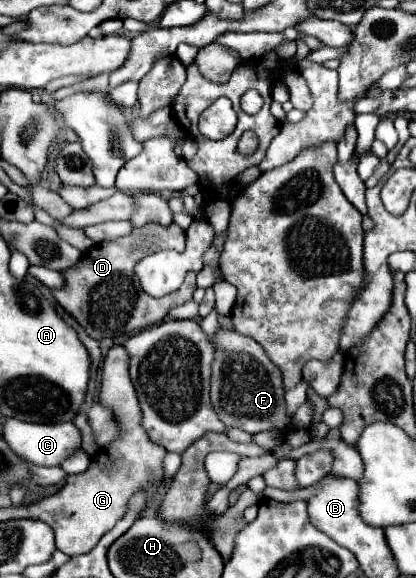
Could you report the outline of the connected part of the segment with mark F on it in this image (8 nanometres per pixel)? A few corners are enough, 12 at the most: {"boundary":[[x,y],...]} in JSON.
{"boundary":[[236,330],[212,336],[212,404],[248,434],[290,430],[280,368]]}

